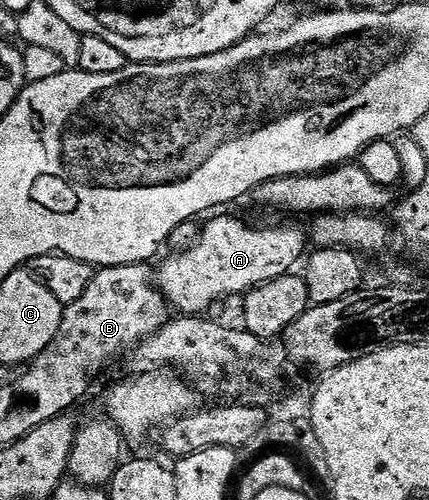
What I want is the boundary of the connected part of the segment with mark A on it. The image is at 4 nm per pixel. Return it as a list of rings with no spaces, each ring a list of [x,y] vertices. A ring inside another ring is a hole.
[[[217,214],[206,219],[192,248],[173,254],[156,273],[158,288],[170,309],[181,316],[201,316],[216,300],[240,297],[252,288],[288,276],[306,255],[307,232],[304,227],[281,224],[278,228],[252,228],[233,216]],[[305,252],[305,253],[304,253]],[[301,255],[302,260],[301,260]],[[301,260],[301,261],[300,261]]]

